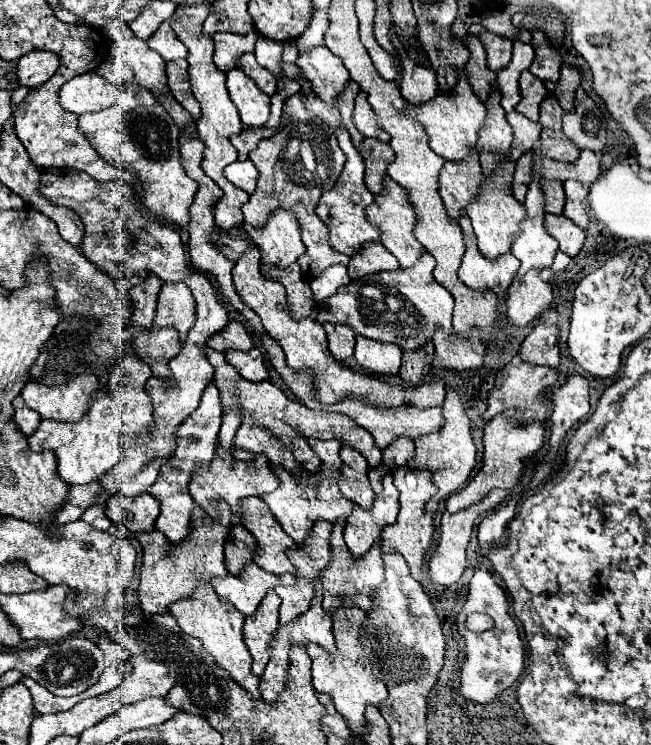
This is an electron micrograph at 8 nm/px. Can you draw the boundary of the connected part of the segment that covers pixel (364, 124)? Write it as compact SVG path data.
M358 92L356 100L354 100L354 124L356 128L364 134L364 136L370 136L370 138L376 138L380 142L390 142L390 136L386 130L382 130L376 122L376 114L372 110L372 106L368 104L368 96L366 92Z

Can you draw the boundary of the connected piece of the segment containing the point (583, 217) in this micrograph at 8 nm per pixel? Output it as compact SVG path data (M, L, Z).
M568 180L568 182L564 182L564 190L566 190L564 216L568 216L580 228L588 228L588 224L590 224L590 218L586 212L588 188L576 180Z

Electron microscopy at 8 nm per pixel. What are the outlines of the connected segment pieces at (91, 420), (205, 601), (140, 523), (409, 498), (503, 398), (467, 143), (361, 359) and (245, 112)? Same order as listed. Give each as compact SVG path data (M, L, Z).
M98 390L94 394L92 406L88 414L84 416L84 420L76 424L43 420L36 432L28 438L28 446L32 452L52 450L58 460L56 472L60 480L64 480L68 486L90 484L94 480L100 480L108 470L112 470L120 462L120 456L122 456L120 436L116 432L116 422L112 414L118 414L116 404L104 394L104 390Z
M204 586L204 588L196 588L192 598L170 604L170 610L172 610L170 614L174 614L178 626L184 634L198 638L202 642L204 650L216 660L216 664L220 668L230 672L230 676L232 676L232 680L236 680L236 684L240 684L256 700L262 700L260 690L258 690L260 680L252 674L252 656L242 638L244 616L240 616L240 612L236 612L236 608L230 608L228 604L220 602L220 598L216 596L212 586Z
M116 494L108 500L106 508L108 508L108 516L114 522L124 524L134 534L152 532L154 522L160 514L160 502L152 494L142 494L134 498Z
M396 468L396 472L392 472L392 476L394 476L394 486L400 490L402 508L400 508L396 524L384 528L384 532L382 532L382 552L384 554L396 552L396 554L404 556L404 560L410 566L412 578L416 578L422 584L424 558L434 542L434 520L430 514L424 514L424 506L436 494L436 486L430 480L432 478L430 472L420 472L420 470L412 470L412 468Z
M518 356L512 358L510 364L506 364L498 376L496 376L496 384L490 390L490 398L488 398L488 410L484 412L484 420L488 422L490 418L494 418L496 414L502 414L510 408L522 408L524 410L524 420L546 420L548 414L548 404L544 404L542 394L556 386L560 380L560 372L556 368L548 368L548 366L536 366L536 364L528 364L524 360L520 360Z
M466 78L458 80L452 94L448 94L448 96L438 94L432 100L432 104L426 102L424 106L410 106L410 104L406 104L406 106L408 106L408 116L416 118L426 128L426 134L430 138L430 146L438 156L442 156L450 162L462 162L476 148L478 134L480 134L482 124L486 120L486 106L474 94L474 90Z
M356 336L354 358L360 368L382 374L382 376L398 376L402 352L396 344L384 344L376 340L368 340L364 336Z
M234 68L228 74L230 100L236 104L242 124L246 128L260 128L270 118L270 98L256 86L256 82L242 70Z

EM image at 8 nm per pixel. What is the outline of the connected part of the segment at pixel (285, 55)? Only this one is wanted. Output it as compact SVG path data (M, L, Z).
M294 42L283 44L282 60L286 63L296 66L298 57L298 48Z

